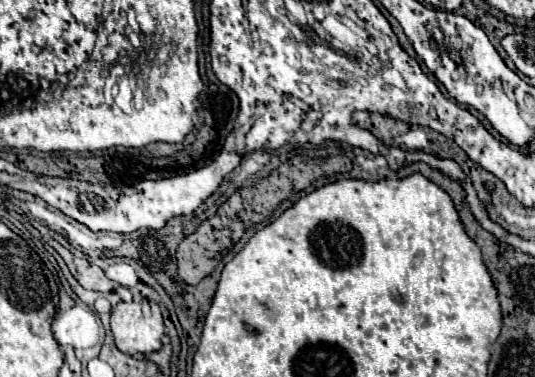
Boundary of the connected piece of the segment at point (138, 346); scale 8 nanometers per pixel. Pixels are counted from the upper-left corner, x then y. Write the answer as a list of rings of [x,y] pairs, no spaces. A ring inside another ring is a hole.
[[[120,302],[114,310],[112,310],[112,318],[110,318],[110,326],[112,326],[112,336],[114,336],[114,344],[120,352],[124,354],[150,354],[162,348],[162,334],[164,334],[164,322],[162,322],[162,314],[156,302],[152,302],[152,310],[150,316],[144,314],[142,306],[138,302]]]

